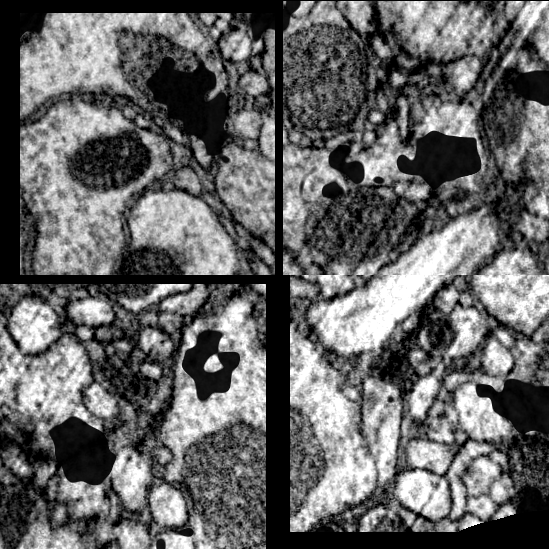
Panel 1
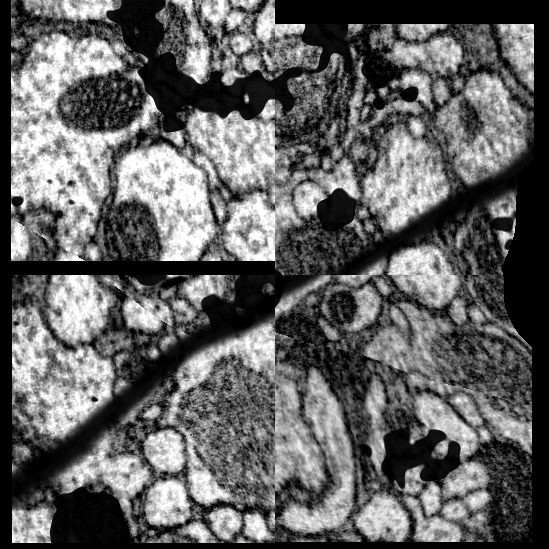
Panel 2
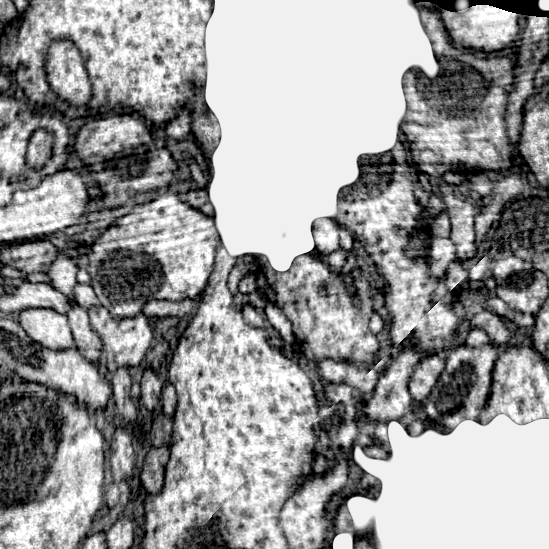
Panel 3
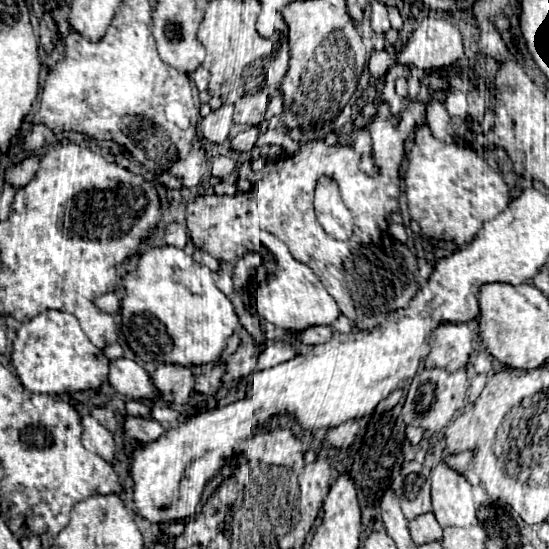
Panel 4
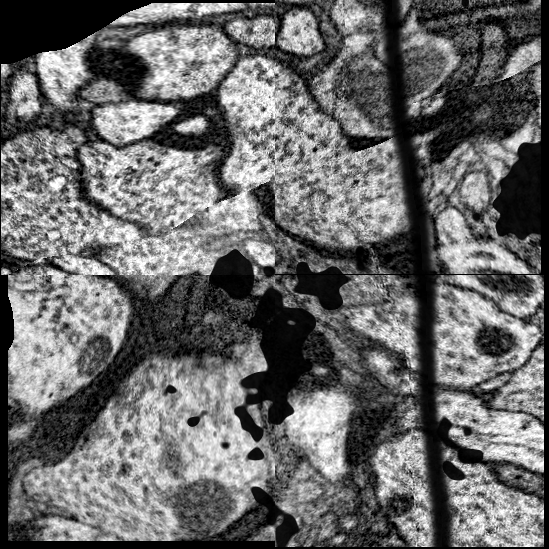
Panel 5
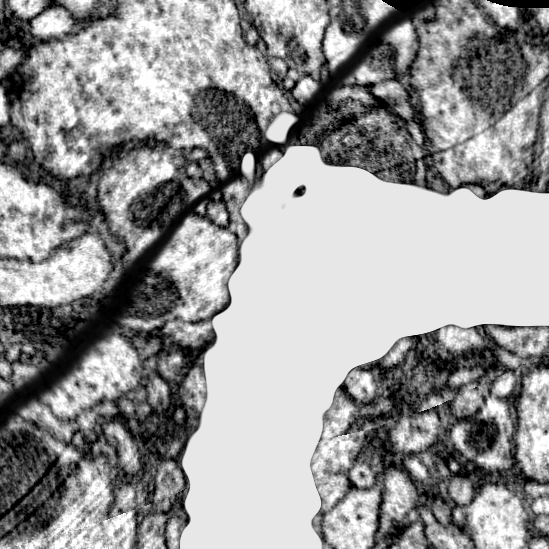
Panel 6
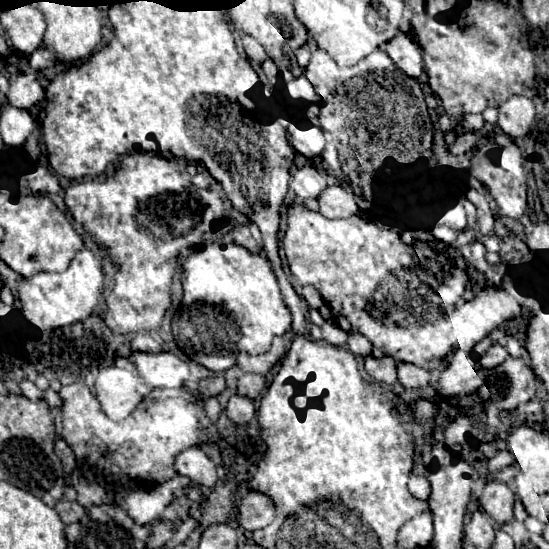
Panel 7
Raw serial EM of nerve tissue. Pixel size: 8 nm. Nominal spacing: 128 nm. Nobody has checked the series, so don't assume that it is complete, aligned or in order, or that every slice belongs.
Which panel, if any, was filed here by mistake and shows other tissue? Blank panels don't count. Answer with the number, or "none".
5

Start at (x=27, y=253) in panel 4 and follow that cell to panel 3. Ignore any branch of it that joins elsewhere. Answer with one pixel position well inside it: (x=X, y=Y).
(x=126, y=164)

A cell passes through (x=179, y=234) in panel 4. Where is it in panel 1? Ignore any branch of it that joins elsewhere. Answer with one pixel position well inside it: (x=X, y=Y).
(x=185, y=178)

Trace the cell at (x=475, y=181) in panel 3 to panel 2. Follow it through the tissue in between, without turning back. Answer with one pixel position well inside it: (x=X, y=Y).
(x=443, y=95)

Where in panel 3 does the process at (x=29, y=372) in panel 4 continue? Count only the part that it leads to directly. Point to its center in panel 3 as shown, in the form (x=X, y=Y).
(x=49, y=327)

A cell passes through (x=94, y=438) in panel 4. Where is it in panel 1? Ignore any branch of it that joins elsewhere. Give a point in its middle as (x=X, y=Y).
(x=96, y=399)

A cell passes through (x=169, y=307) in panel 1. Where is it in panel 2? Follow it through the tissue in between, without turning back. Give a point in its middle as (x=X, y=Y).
(x=211, y=286)

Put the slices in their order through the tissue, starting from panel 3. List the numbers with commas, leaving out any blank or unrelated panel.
3, 6, 7, 1, 2, 4

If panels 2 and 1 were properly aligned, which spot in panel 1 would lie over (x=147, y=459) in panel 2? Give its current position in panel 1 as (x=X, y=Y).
(x=153, y=512)

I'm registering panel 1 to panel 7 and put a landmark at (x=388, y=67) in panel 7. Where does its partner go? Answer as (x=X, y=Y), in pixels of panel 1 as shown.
(x=334, y=28)

